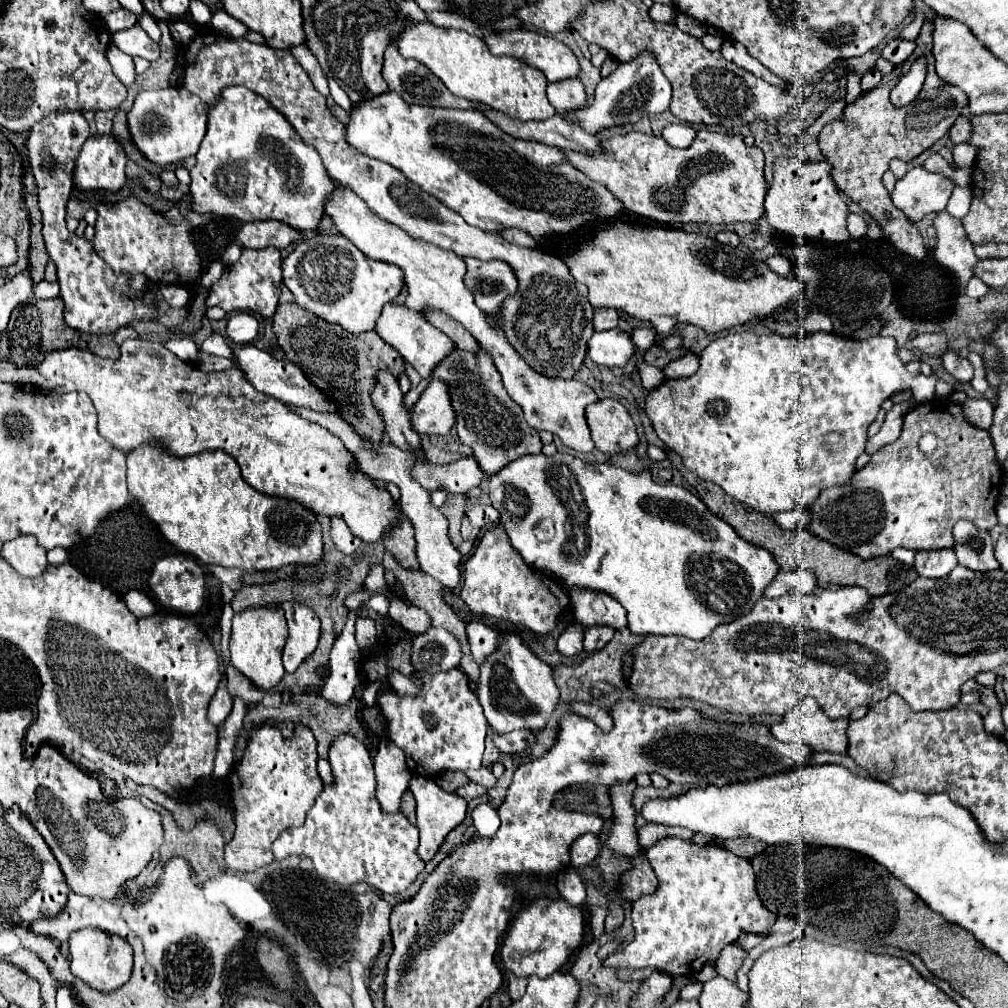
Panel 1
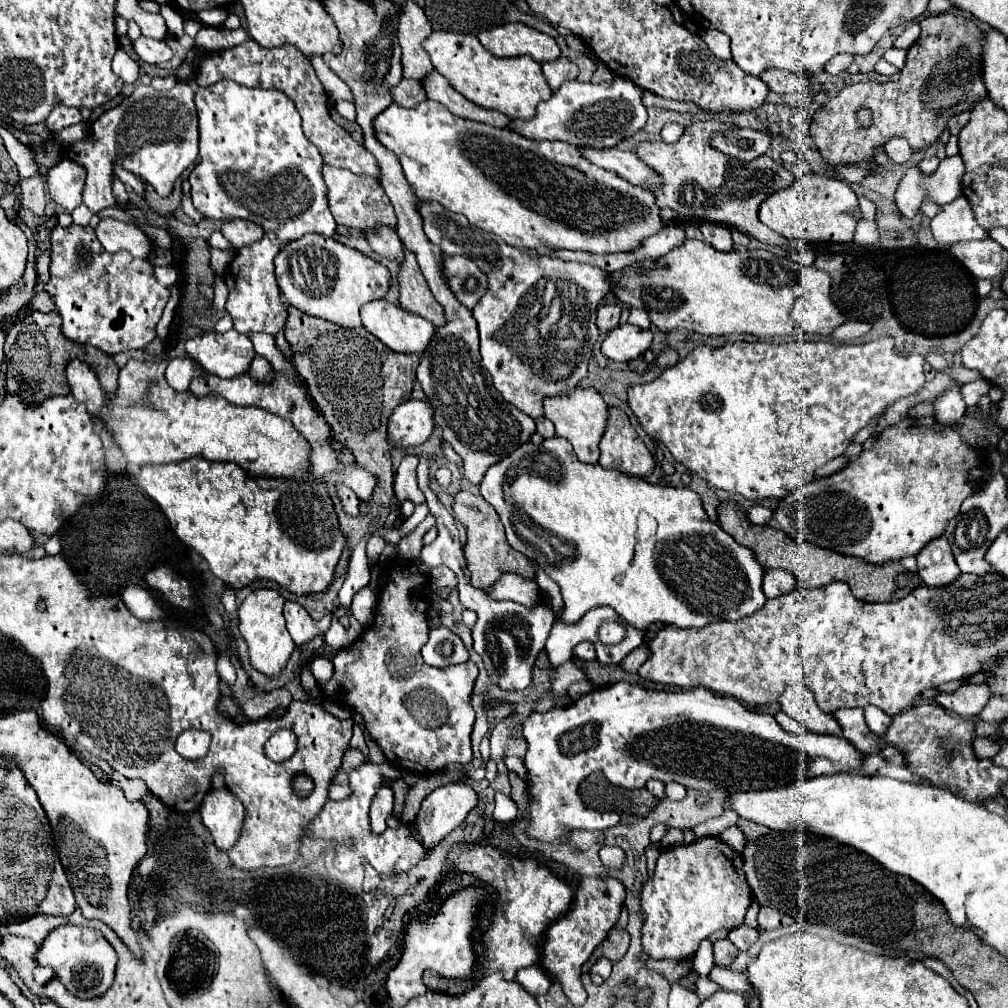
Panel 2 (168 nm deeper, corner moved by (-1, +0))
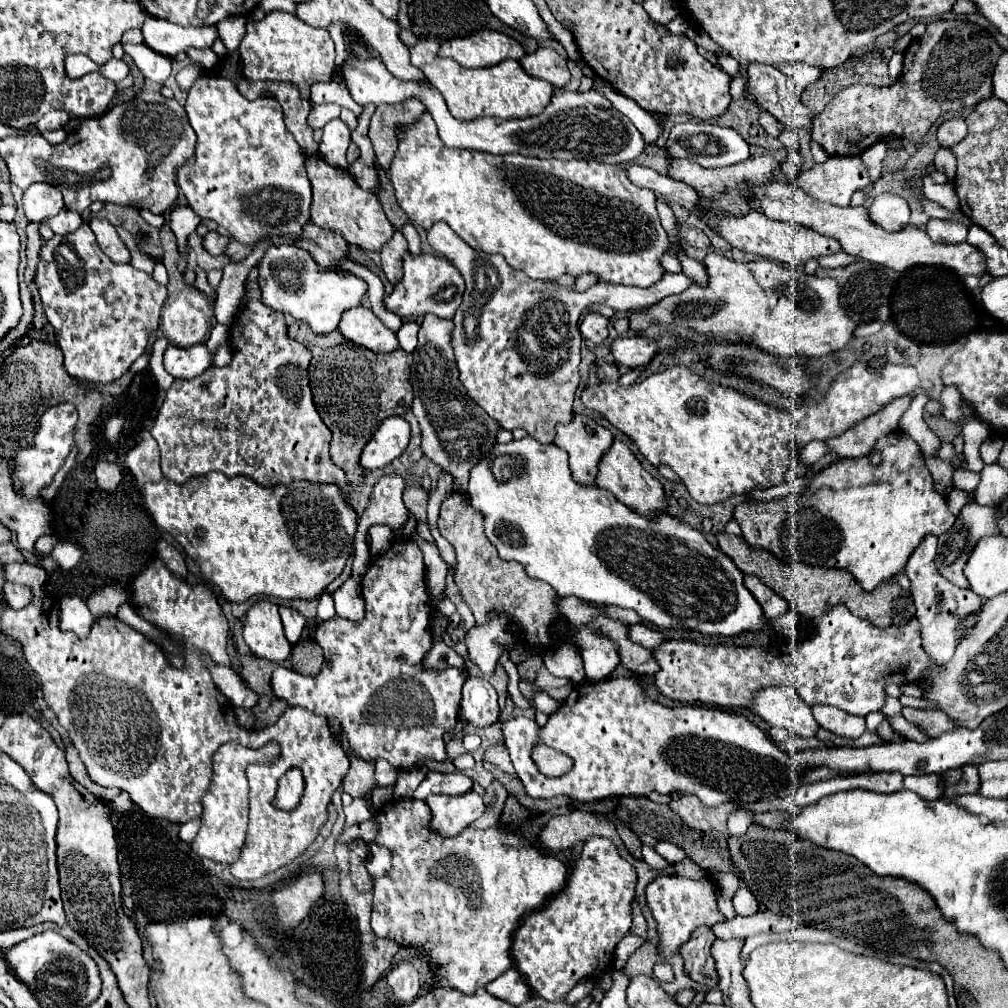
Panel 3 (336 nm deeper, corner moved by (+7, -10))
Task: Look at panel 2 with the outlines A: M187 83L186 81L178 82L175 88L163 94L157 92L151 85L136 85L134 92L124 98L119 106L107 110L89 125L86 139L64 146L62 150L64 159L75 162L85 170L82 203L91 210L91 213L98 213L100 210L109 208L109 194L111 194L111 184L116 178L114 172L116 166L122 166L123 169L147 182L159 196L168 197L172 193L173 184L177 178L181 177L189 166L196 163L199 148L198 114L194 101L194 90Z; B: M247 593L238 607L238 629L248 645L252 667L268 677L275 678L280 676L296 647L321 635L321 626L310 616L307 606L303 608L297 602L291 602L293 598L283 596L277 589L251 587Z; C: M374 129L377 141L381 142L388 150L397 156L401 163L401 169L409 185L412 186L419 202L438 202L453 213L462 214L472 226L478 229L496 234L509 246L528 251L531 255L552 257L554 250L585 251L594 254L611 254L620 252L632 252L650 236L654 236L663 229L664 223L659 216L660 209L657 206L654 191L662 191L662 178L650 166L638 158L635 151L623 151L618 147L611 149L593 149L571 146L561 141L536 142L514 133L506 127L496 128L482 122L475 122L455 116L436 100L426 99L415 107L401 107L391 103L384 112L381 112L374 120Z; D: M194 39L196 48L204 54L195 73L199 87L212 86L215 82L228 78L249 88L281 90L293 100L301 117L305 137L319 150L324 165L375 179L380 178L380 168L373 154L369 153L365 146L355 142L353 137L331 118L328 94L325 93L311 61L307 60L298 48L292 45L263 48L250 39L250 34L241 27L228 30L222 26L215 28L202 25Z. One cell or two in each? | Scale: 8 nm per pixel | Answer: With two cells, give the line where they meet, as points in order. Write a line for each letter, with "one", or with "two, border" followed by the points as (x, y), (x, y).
A: one
B: two, border (287, 597), (283, 604), (283, 617), (286, 630), (296, 646)
C: two, border (579, 148), (588, 159), (597, 165), (610, 169), (635, 185), (645, 186), (652, 192)
D: two, border (250, 39), (232, 47), (203, 53)

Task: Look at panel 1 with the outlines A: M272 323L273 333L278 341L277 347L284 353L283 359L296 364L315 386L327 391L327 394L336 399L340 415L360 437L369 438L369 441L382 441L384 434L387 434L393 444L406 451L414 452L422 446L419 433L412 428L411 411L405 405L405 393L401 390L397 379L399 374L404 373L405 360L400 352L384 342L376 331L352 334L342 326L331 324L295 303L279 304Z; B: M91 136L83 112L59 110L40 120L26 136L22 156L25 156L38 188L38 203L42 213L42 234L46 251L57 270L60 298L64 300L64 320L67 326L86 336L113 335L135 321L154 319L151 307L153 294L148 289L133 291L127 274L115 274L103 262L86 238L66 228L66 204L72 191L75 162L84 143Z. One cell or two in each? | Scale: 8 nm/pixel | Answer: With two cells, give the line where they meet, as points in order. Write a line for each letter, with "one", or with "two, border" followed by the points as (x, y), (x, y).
A: two, border (397, 376), (387, 368), (380, 368), (370, 390), (371, 405), (381, 417), (385, 433)
B: one

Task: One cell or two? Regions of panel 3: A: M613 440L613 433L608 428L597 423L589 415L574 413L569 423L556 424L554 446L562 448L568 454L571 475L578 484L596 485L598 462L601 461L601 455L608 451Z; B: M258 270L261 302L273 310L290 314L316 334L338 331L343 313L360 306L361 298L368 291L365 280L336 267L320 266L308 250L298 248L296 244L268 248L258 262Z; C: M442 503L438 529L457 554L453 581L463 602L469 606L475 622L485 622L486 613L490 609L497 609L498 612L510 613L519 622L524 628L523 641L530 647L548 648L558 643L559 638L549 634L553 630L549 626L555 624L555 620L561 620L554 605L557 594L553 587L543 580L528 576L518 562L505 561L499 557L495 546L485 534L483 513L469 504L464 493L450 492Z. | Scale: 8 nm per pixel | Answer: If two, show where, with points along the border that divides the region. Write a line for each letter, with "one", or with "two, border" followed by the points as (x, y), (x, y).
A: one
B: one
C: one

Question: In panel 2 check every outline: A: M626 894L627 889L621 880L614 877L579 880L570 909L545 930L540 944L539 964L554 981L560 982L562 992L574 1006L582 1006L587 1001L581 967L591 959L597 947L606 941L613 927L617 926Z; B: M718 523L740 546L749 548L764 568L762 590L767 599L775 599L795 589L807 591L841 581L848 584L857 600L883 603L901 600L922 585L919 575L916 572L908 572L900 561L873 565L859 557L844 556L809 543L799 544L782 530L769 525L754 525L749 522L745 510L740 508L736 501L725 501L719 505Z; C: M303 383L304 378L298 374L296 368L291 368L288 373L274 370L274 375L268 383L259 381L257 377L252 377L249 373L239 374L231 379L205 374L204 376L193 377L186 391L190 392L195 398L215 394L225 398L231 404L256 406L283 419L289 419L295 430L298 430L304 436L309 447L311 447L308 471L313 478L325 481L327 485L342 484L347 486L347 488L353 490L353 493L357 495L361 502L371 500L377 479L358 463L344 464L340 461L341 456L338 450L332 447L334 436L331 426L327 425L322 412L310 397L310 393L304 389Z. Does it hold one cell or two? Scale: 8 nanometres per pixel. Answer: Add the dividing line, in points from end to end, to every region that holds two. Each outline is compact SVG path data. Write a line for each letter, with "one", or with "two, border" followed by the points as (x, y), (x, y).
A: one
B: two, border (764, 570), (779, 568), (788, 571), (796, 580), (798, 588)
C: one

